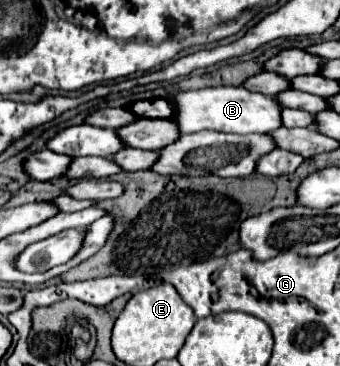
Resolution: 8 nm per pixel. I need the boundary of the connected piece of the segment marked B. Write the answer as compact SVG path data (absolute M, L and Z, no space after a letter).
M214 86L200 90L184 90L176 92L170 98L174 106L174 116L170 120L176 122L178 130L184 132L200 132L200 130L216 130L226 134L266 134L282 126L280 122L280 106L272 96L264 96L258 92L250 92L242 86Z

